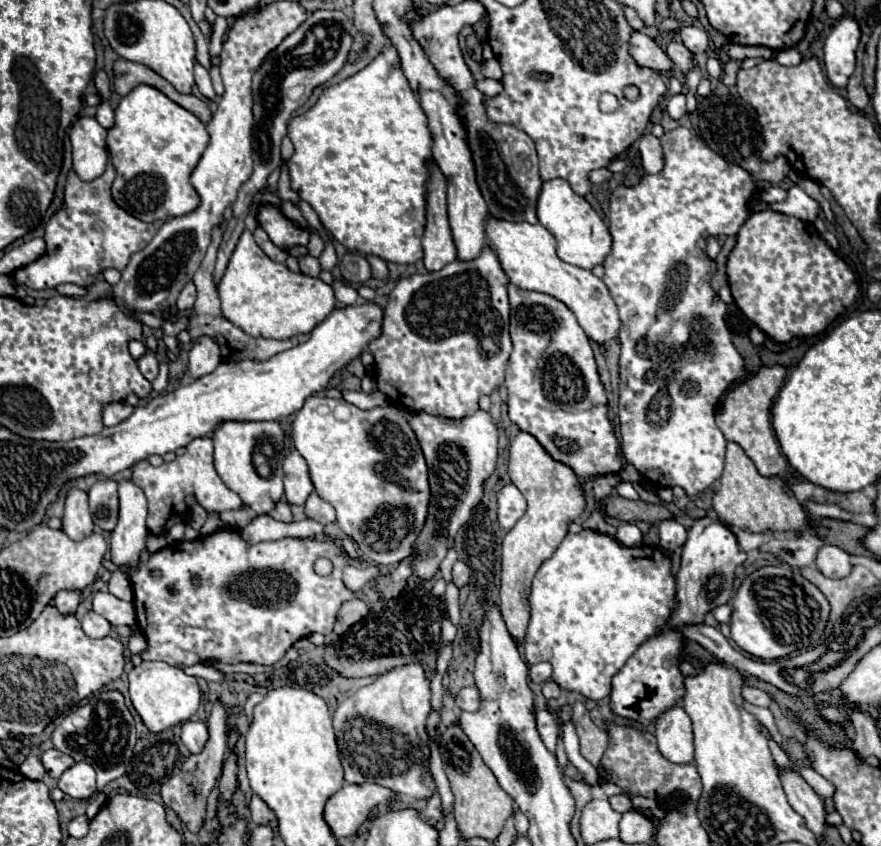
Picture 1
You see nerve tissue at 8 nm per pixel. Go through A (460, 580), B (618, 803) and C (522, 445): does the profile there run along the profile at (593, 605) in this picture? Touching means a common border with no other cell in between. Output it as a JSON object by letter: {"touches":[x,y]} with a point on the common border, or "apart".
{"A":"apart","B":"apart","C":{"touches":[531,582]}}

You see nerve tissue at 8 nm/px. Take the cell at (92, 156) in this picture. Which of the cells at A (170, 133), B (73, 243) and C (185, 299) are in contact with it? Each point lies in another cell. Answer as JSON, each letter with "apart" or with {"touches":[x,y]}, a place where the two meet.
{"A":{"touches":[106,145]},"B":{"touches":[92,179]},"C":"apart"}

